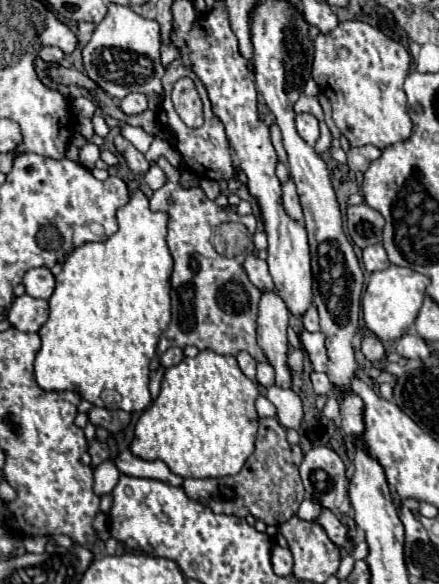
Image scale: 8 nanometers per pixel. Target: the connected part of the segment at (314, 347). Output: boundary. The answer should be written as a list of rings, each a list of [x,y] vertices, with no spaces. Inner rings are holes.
[[[303,331],[303,347],[309,355],[313,369],[327,371],[327,349],[325,349],[325,335],[323,333],[307,333]]]

